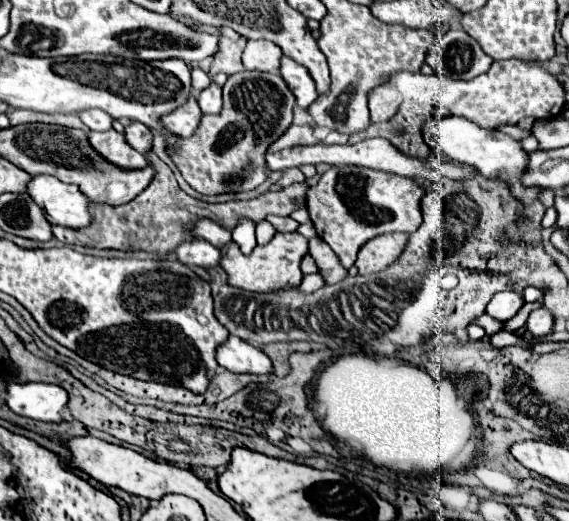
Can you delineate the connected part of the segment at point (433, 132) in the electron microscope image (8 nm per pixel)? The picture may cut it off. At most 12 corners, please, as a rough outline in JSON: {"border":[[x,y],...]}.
{"border":[[458,115],[430,119],[424,143],[442,157],[506,181],[530,205],[520,185],[528,153],[512,137]]}

